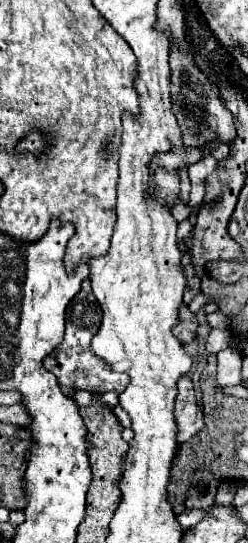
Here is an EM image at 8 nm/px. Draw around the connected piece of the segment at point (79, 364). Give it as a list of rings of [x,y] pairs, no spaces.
[[[83,280],[81,290],[75,294],[75,298],[67,306],[65,338],[43,360],[43,366],[57,376],[61,386],[69,386],[69,388],[75,388],[75,390],[89,390],[89,392],[97,392],[97,394],[107,392],[107,390],[115,390],[115,392],[121,394],[125,390],[129,378],[125,374],[117,374],[117,372],[107,370],[105,364],[89,348],[91,338],[99,330],[99,322],[101,322],[101,316],[97,316],[97,302],[95,302],[95,294],[91,294],[91,282]]]

